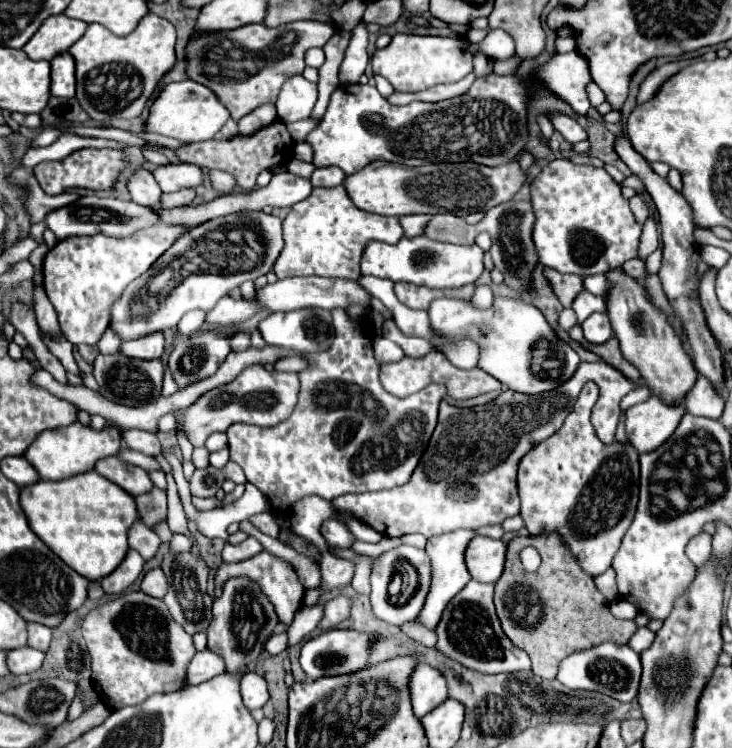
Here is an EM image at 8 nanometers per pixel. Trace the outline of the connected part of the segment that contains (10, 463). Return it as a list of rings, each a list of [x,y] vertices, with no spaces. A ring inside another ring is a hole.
[[[9,456],[1,460],[1,472],[17,486],[29,486],[39,480],[37,470],[23,456]]]

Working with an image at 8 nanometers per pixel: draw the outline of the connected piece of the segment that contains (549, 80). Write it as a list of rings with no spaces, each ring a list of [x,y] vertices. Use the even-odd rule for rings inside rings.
[[[557,54],[547,66],[543,66],[537,76],[547,84],[551,92],[567,100],[577,114],[587,114],[591,102],[587,98],[587,84],[591,84],[589,62],[577,54]]]

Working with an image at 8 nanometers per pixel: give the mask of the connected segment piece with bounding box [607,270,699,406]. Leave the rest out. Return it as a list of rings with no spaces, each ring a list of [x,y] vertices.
[[[613,270],[613,274],[607,274],[607,278],[615,286],[613,294],[609,294],[607,298],[609,320],[619,340],[623,358],[641,372],[641,378],[653,396],[657,396],[669,406],[683,404],[685,396],[695,386],[699,372],[691,356],[683,348],[681,338],[669,326],[667,318],[661,312],[657,312],[657,308],[645,298],[645,290],[637,280],[625,276],[621,270]]]

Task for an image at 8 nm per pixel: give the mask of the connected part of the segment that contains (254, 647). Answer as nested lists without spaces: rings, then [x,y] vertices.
[[[247,576],[229,578],[223,586],[223,594],[213,602],[213,620],[207,628],[207,646],[217,650],[225,658],[227,670],[233,672],[239,670],[239,666],[249,666],[261,656],[265,642],[277,624],[277,612],[257,582]]]

